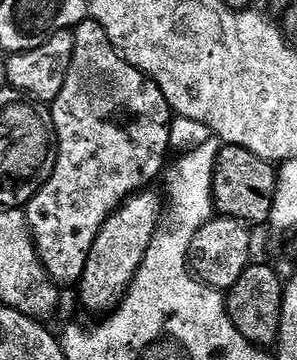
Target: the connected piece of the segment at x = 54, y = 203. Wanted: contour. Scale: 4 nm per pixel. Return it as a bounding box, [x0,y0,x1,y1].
[26,18,174,285]

